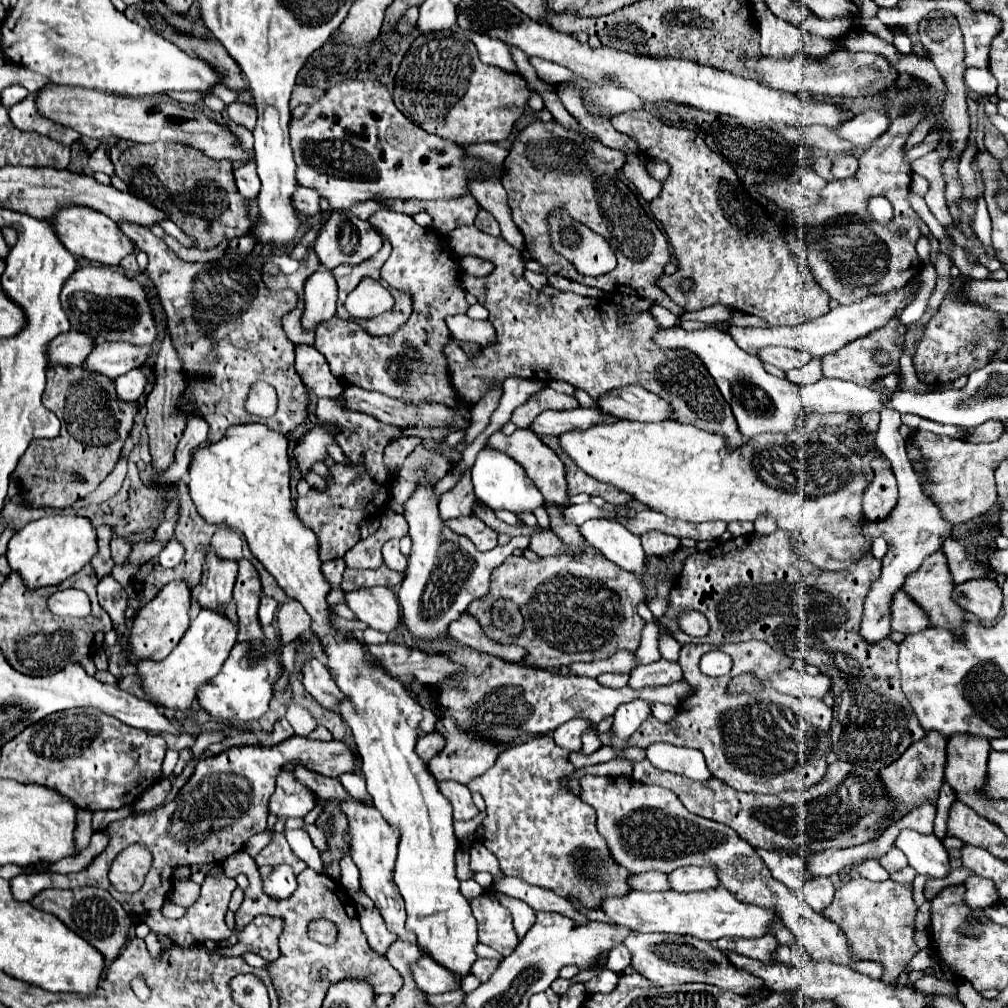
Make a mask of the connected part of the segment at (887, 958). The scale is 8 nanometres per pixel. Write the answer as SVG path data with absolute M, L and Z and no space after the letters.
M864 877L850 879L836 887L834 901L822 913L826 919L838 923L850 941L852 955L856 959L870 959L884 963L882 981L896 983L896 977L906 969L910 959L918 953L914 943L914 899L912 889L896 881L874 883Z

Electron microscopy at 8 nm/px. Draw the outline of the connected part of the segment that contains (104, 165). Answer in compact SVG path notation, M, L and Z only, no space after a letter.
M106 145L98 147L98 149L90 155L88 165L90 165L90 169L92 169L92 171L104 171L106 175L114 175L112 163L110 163L110 161L108 161L108 157L106 157Z

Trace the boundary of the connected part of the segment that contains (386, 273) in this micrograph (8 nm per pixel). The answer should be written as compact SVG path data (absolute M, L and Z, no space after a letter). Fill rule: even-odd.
M378 211L370 217L370 223L388 235L392 243L392 255L380 269L380 277L390 287L412 293L414 313L398 329L398 333L384 337L372 337L358 323L344 321L334 315L316 327L316 349L326 357L332 375L342 383L380 391L392 399L412 405L422 405L424 401L442 403L470 419L470 407L464 399L458 399L450 381L448 359L444 357L444 347L450 341L444 317L452 313L466 313L468 307L464 287L462 283L458 285L458 272L462 273L458 259L443 237L434 229L420 229L410 215Z

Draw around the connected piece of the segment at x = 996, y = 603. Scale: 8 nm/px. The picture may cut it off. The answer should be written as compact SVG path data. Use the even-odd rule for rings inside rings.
M972 579L954 587L954 601L984 623L992 623L1002 607L1002 589L990 579Z

